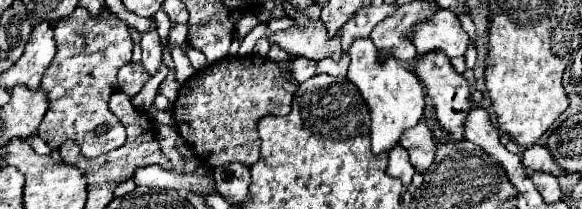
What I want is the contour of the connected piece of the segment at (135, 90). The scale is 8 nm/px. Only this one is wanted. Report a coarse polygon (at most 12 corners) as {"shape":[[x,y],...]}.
{"shape":[[129,62],[117,74],[119,90],[139,94],[151,76],[141,64]]}

